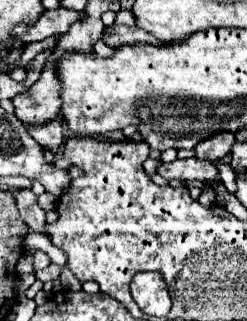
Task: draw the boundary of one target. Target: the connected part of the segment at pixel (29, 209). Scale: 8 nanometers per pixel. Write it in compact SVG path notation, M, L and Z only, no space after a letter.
M28 188L18 190L16 192L16 206L18 206L20 218L24 220L24 224L30 226L34 232L42 232L44 234L44 228L48 226L46 212L38 206L36 196L32 194L32 190L28 190Z

